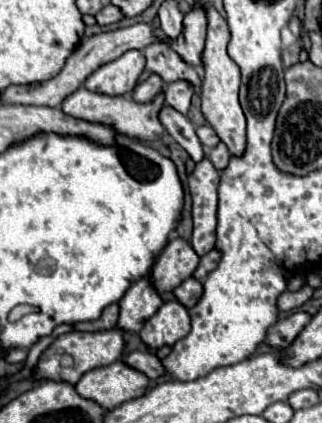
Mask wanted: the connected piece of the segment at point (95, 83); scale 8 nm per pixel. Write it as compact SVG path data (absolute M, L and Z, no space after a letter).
M130 49L118 59L98 67L84 83L88 91L102 95L128 95L134 91L140 73L146 67L146 57L138 49Z

